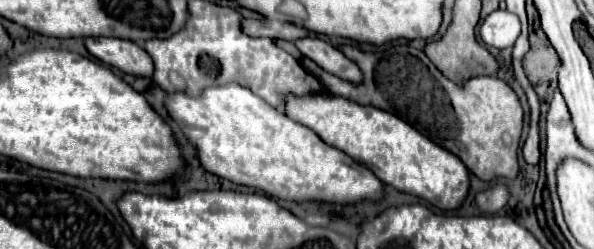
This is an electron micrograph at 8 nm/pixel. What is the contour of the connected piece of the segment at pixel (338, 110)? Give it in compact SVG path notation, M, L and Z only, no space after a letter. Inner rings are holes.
M314 92L304 96L284 94L282 112L288 118L312 128L324 142L340 148L358 164L368 166L376 178L400 192L418 196L442 210L454 210L466 198L468 168L462 164L462 160L456 154L442 150L438 144L390 112L362 106L338 94L332 94L330 98L328 92Z

